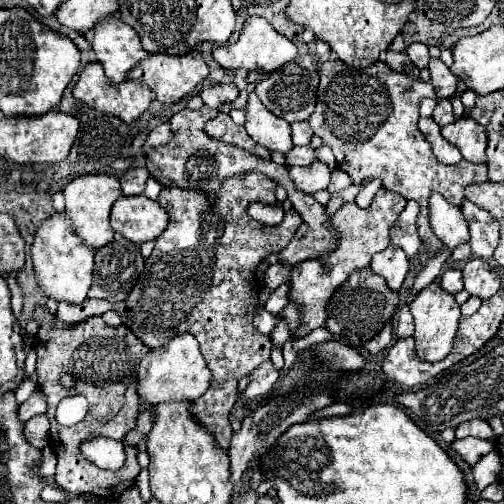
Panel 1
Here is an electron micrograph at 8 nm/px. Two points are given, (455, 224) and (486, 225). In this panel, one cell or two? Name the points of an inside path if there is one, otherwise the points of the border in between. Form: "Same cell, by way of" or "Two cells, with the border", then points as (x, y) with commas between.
Two cells, with the border (461, 208), (462, 214), (464, 215), (464, 218), (466, 219), (466, 222), (469, 226), (471, 236), (469, 243)

